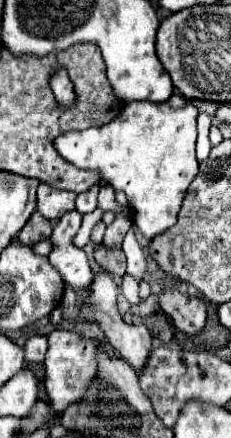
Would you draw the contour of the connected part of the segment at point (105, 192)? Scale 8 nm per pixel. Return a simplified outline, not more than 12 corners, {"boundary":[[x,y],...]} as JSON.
{"boundary":[[100,187],[97,202],[102,211],[112,211],[118,215],[126,211],[132,217],[128,207],[120,207],[114,197],[114,189]]}

